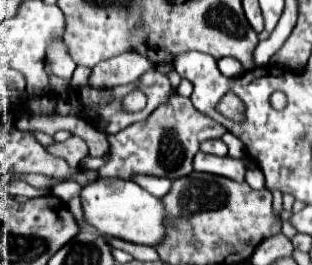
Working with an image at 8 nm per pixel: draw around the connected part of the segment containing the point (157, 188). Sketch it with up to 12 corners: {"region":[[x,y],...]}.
{"region":[[135,177],[143,189],[163,199],[171,181],[161,177]]}

